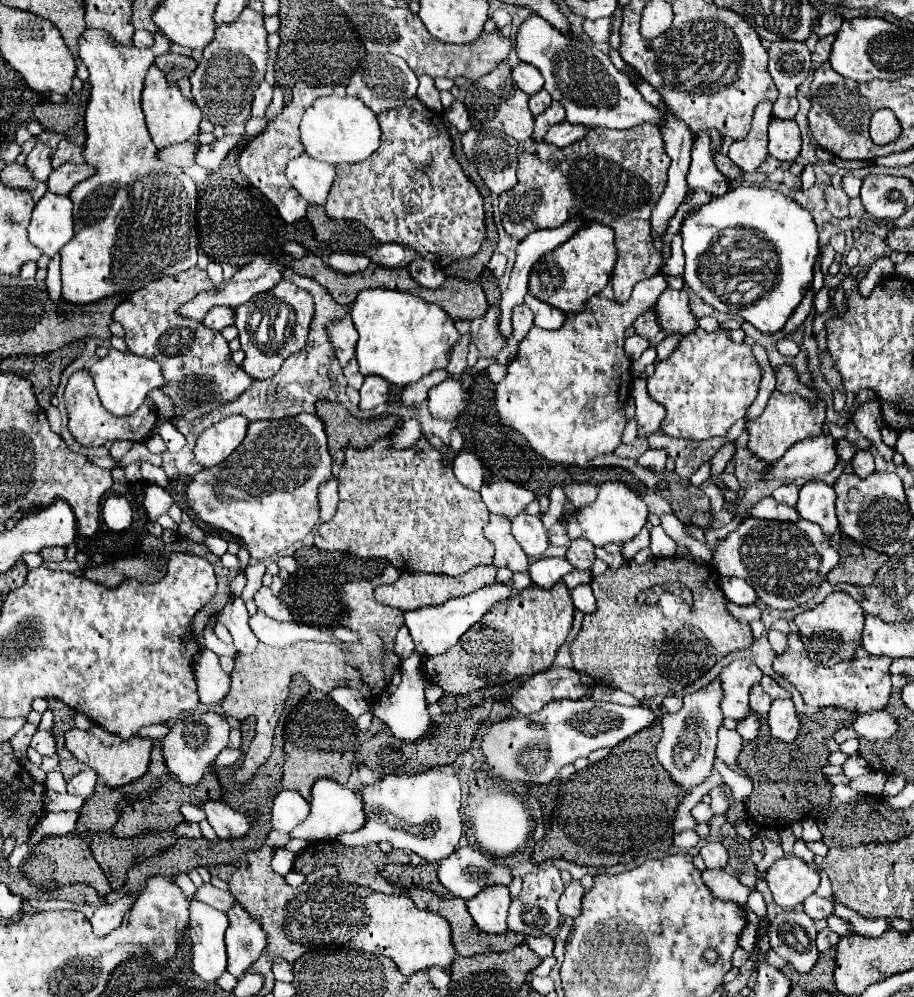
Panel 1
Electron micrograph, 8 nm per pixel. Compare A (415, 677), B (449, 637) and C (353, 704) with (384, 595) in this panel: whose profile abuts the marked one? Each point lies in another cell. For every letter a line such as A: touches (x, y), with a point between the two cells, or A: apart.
A: apart
B: touches (451, 598)
C: apart

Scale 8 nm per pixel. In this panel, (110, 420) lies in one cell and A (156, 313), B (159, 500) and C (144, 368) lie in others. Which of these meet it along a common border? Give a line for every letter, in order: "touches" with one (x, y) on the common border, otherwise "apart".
A: touches (154, 425)
B: apart
C: touches (101, 402)

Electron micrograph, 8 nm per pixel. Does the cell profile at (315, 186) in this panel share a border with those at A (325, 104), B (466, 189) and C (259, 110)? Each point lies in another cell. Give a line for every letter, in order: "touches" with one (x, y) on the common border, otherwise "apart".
A: touches (318, 160)
B: touches (331, 186)
C: apart

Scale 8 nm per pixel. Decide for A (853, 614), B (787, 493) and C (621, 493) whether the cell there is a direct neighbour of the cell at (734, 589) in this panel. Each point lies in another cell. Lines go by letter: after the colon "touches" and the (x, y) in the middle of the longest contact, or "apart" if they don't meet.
A: apart
B: apart
C: apart

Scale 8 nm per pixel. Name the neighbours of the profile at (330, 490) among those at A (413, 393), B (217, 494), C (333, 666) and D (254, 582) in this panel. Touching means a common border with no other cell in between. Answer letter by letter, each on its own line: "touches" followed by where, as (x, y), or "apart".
A: apart
B: touches (317, 495)
C: apart
D: apart

